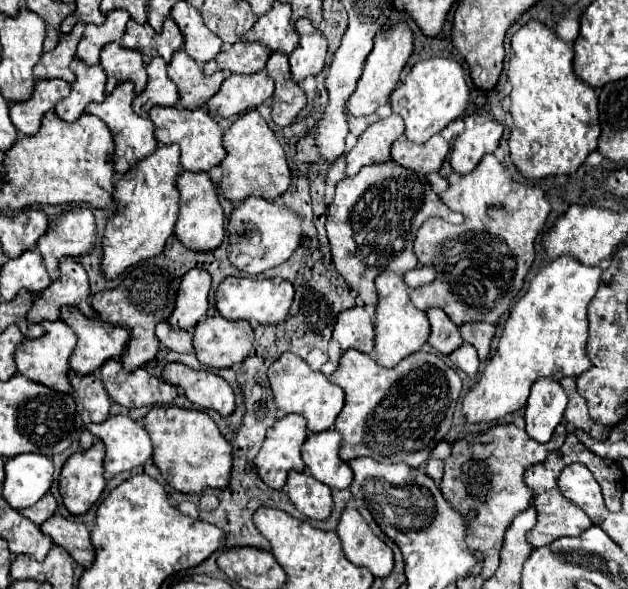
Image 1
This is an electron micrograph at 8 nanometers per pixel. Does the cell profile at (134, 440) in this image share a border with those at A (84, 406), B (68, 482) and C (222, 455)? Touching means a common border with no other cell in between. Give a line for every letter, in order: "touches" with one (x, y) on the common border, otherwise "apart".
A: touches (95, 422)
B: touches (104, 455)
C: touches (150, 438)

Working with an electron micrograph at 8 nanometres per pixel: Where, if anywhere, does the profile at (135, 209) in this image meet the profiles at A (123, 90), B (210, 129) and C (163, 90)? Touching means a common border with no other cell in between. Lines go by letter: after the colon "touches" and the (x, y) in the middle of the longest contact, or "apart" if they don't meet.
A: touches (138, 161)
B: touches (180, 152)
C: apart

